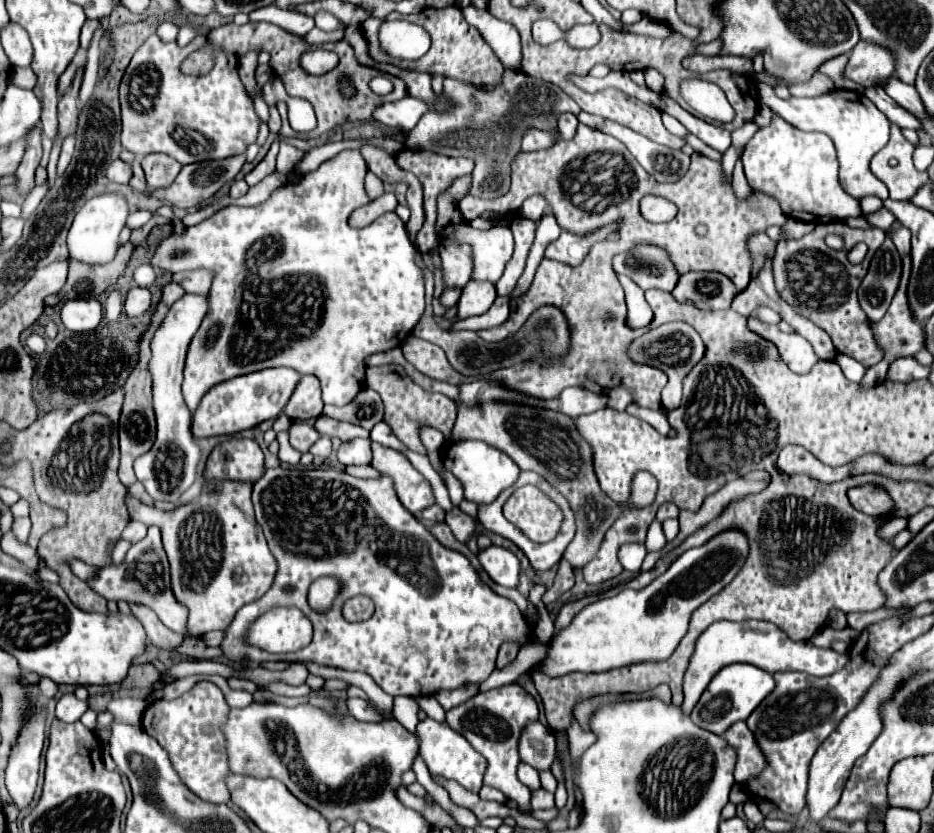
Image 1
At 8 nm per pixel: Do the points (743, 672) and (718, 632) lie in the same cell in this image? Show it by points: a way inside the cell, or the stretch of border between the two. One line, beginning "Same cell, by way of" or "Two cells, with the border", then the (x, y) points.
Two cells, with the border (707, 689), (711, 679), (723, 667), (733, 663), (750, 663), (755, 665), (755, 667), (759, 667), (759, 669), (764, 669), (773, 674)

